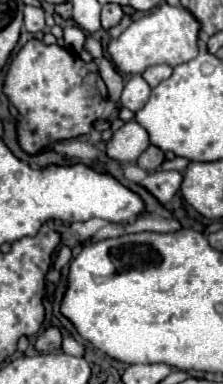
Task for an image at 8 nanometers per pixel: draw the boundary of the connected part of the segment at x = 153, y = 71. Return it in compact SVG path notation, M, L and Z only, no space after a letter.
M166 64L150 66L150 68L142 74L142 78L144 78L152 88L154 88L154 86L158 86L162 80L168 80L168 78L170 78L170 72L172 72L172 68L166 66Z

